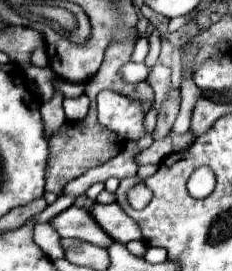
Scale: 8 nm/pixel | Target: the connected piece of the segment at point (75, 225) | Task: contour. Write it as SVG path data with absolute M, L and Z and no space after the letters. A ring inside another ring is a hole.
M68 207L66 211L58 213L50 225L58 231L60 237L74 237L74 239L82 239L88 241L92 245L104 247L110 243L110 237L106 237L106 233L102 233L102 229L98 229L98 225L94 225L94 221L90 221L90 213L86 213L86 209L80 207Z

